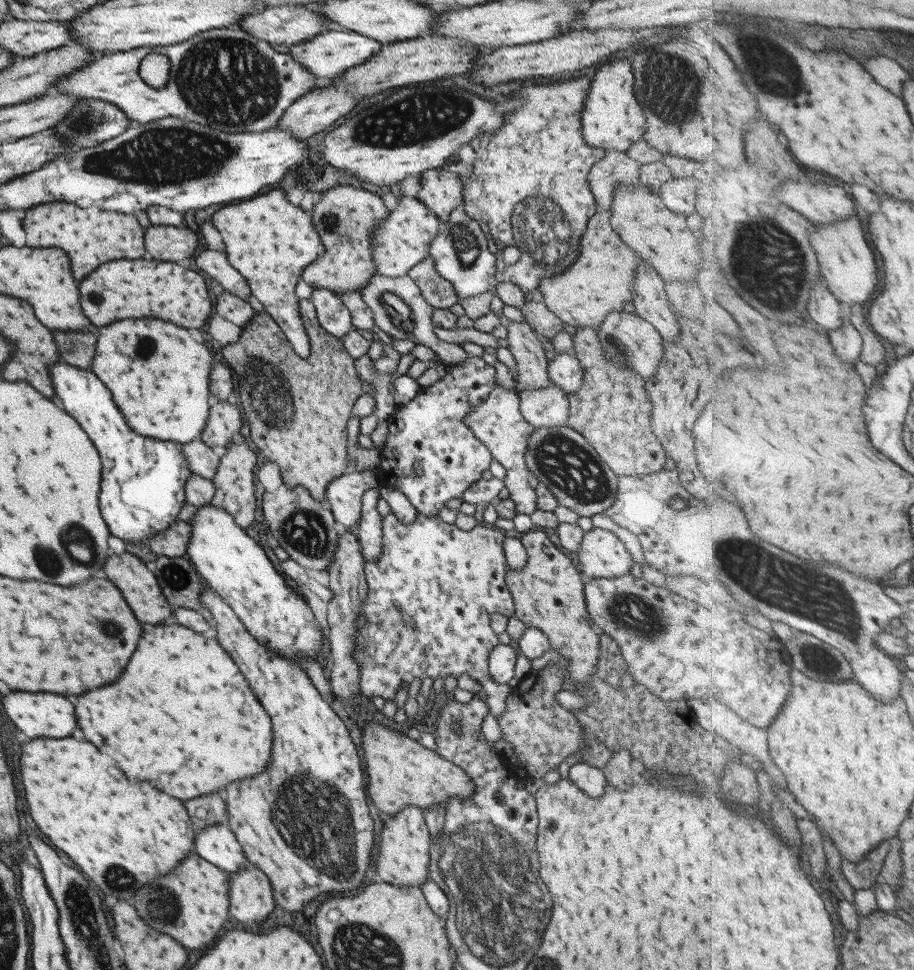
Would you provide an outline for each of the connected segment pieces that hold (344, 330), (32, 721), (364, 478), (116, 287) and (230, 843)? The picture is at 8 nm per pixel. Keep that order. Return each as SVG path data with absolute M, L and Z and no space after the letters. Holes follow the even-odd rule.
M313 287L314 303L319 323L338 338L352 331L351 314L338 294L327 288Z
M10 692L2 696L2 708L18 730L22 730L28 738L64 738L70 736L78 726L74 716L74 706L70 700L50 692Z
M348 471L328 483L324 500L342 529L357 532L363 492L381 483L378 471Z
M112 260L100 264L80 286L82 312L95 328L126 318L160 318L182 328L200 328L208 323L212 302L206 282L198 272L186 270L170 262L140 260ZM182 318L182 324L180 324Z
M213 824L207 827L195 836L196 854L228 873L235 873L249 864L241 844L227 824Z

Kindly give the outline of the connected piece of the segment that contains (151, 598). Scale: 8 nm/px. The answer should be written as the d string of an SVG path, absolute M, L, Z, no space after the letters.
M110 551L110 556L106 560L103 569L106 572L106 576L108 576L108 580L120 590L124 600L140 622L160 626L160 624L164 624L166 619L174 616L174 607L162 595L156 576L134 554L125 551L122 555L118 556L118 554Z

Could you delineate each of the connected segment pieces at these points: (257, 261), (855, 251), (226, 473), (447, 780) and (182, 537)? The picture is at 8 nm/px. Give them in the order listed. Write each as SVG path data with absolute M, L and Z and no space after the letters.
M272 187L260 194L262 196L245 199L242 204L226 206L224 210L216 212L216 214L222 214L220 220L216 220L216 228L228 232L228 234L222 234L222 236L224 236L229 263L246 279L251 294L264 305L265 312L273 317L275 323L290 341L294 352L300 358L308 358L311 352L309 336L304 330L302 317L299 313L299 298L296 297L294 289L298 280L301 279L302 269L316 260L318 255L323 254L324 248L321 244L320 235L314 229L310 214L293 205L287 199L284 190L279 187Z
M852 217L852 220L836 222L830 226L818 226L818 230L811 234L811 239L821 261L822 273L836 296L853 306L858 303L868 306L875 298L872 292L876 292L880 286L880 272L876 254L866 240L860 218Z
M231 442L226 453L220 459L216 474L211 480L215 486L215 493L211 504L223 508L243 529L248 528L254 522L256 516L256 497L254 497L254 477L257 468L257 454L247 443Z
M366 721L361 740L364 760L366 760L366 774L368 774L367 796L374 802L378 810L391 816L408 805L416 805L424 810L432 805L446 804L452 796L466 798L475 789L473 780L459 766L442 758L432 749L420 745L417 740L408 737L405 733L390 729L390 727L375 721Z
M178 520L161 533L152 535L151 550L166 557L183 557L191 537L191 526L186 521Z

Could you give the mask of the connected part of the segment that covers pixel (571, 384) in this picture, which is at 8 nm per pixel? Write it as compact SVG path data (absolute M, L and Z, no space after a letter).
M557 353L547 371L552 384L559 386L566 394L575 393L580 388L583 368L575 356Z

